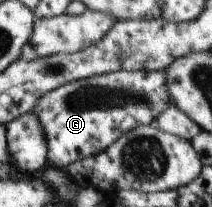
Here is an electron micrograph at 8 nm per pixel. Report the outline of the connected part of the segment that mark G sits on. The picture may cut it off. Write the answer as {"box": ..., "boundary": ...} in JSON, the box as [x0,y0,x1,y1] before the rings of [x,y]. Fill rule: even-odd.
{"box":[32,70,171,169],"boundary":[[[125,70],[109,74],[92,76],[83,80],[70,82],[48,92],[35,104],[32,114],[37,116],[43,136],[47,140],[47,164],[55,168],[66,169],[81,158],[97,156],[111,146],[122,134],[139,125],[154,124],[157,116],[165,112],[171,103],[167,90],[167,70]]]}

